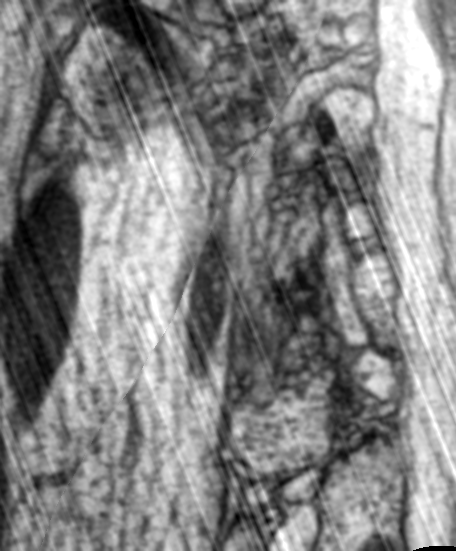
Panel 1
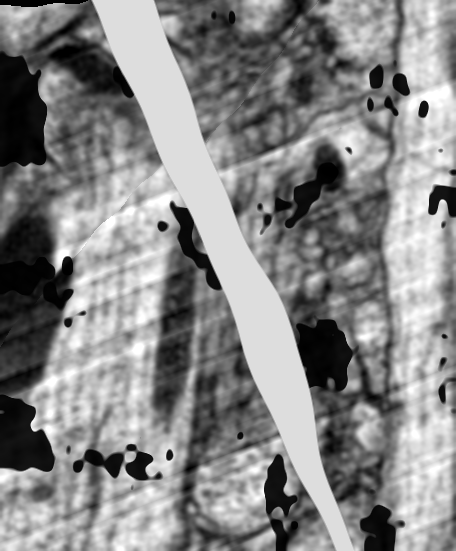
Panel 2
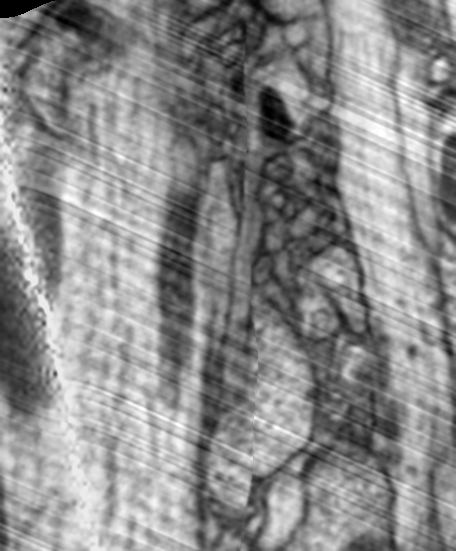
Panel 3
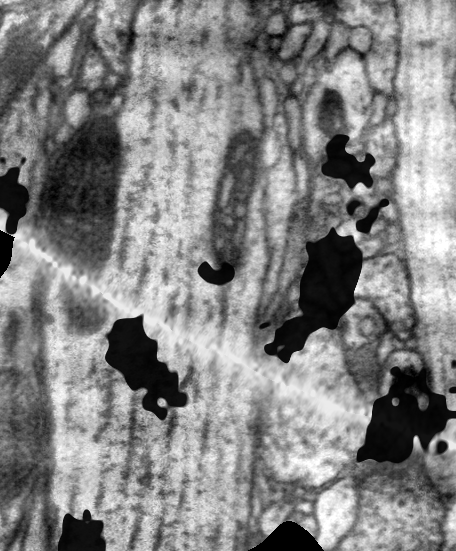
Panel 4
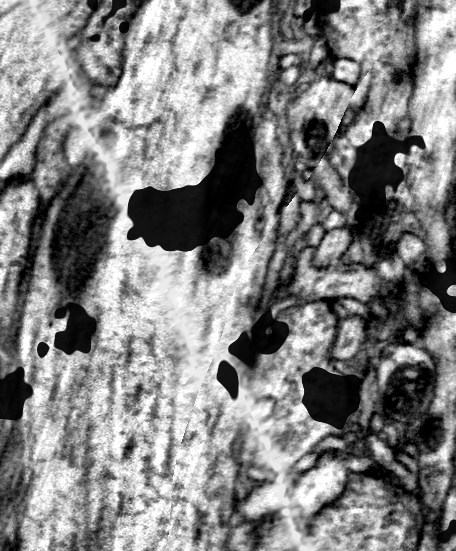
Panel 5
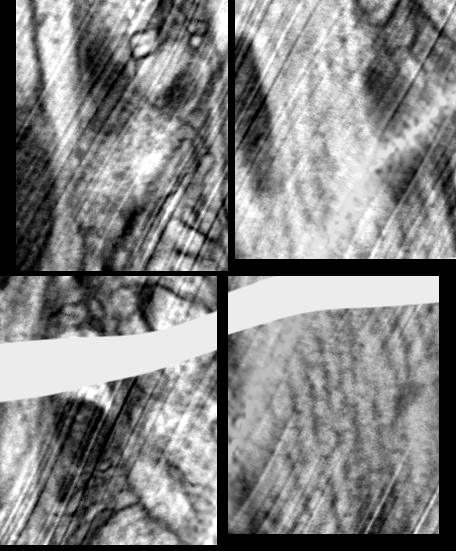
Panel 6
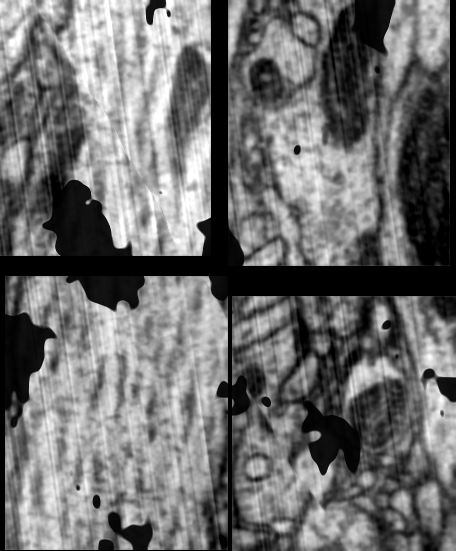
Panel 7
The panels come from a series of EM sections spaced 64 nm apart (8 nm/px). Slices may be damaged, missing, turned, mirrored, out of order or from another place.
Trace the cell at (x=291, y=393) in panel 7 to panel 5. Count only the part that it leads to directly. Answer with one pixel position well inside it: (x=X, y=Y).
(x=353, y=332)

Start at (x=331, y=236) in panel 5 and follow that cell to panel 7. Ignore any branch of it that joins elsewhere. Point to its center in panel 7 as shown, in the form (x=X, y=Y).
(x=269, y=258)

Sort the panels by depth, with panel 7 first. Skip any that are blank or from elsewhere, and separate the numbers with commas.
7, 6, 5, 4, 3, 2, 1

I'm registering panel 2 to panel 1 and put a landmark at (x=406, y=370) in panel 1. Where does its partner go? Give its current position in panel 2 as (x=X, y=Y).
(x=393, y=422)

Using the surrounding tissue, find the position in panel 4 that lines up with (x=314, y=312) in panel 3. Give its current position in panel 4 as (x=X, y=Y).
(x=361, y=316)

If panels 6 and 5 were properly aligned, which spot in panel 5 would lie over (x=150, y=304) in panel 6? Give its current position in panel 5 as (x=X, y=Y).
(x=330, y=315)

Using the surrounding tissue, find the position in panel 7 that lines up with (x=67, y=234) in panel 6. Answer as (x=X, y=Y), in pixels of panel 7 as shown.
(x=393, y=233)

